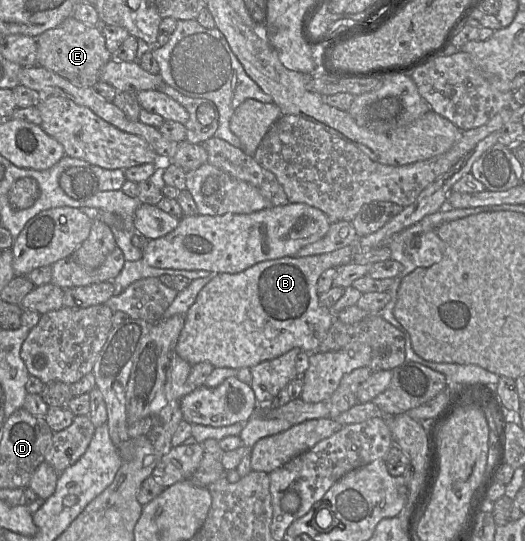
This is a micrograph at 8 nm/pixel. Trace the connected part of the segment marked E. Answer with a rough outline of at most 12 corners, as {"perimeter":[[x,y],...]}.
{"perimeter":[[70,16],[34,37],[37,65],[92,88],[112,59],[101,24]]}

